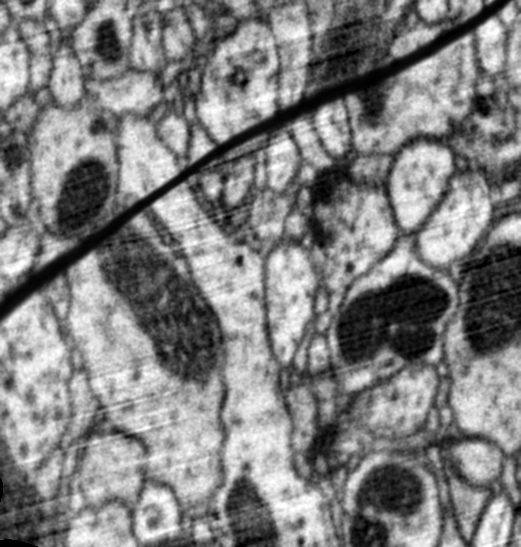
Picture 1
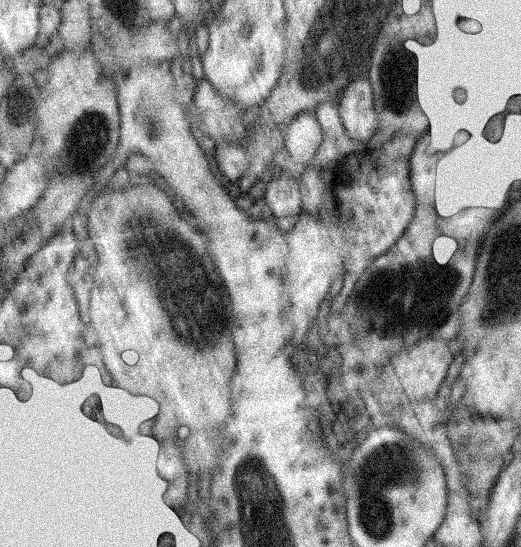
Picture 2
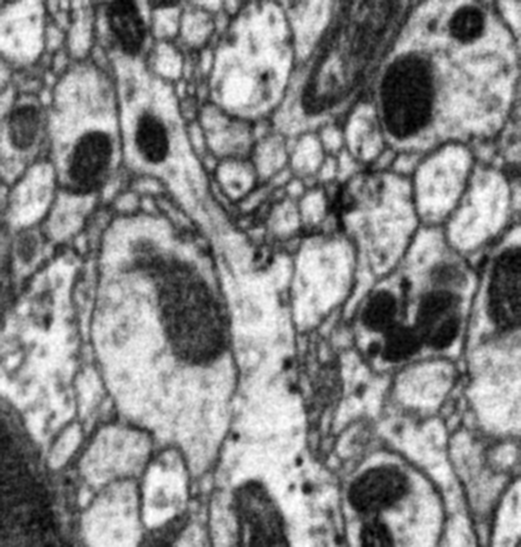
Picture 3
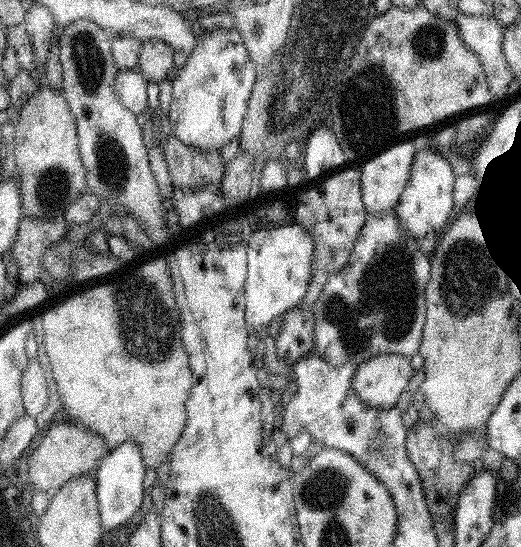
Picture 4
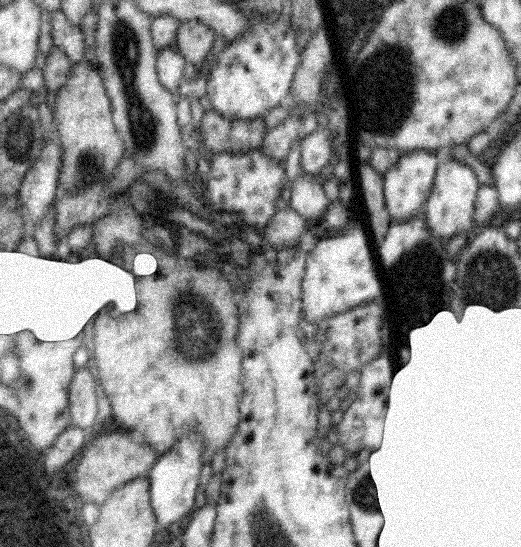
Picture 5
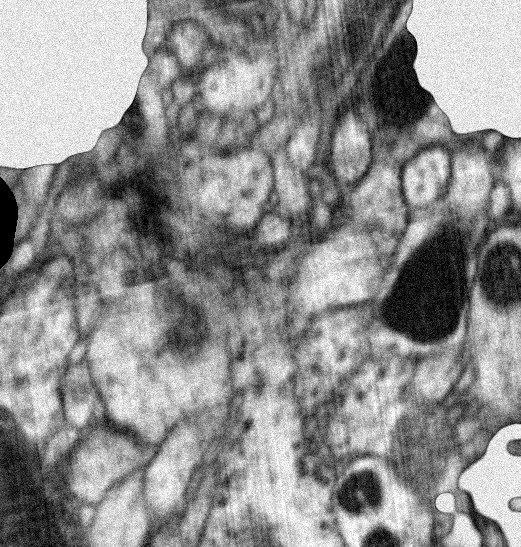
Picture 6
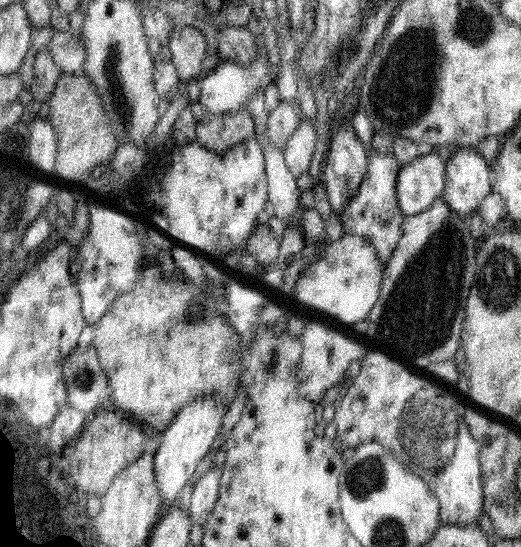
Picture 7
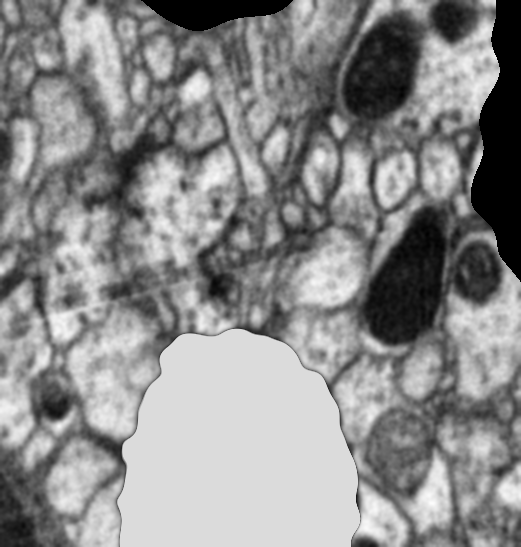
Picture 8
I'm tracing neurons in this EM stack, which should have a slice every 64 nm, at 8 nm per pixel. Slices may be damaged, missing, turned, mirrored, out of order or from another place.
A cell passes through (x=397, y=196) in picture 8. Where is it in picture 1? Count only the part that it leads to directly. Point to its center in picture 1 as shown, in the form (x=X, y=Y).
(x=420, y=180)

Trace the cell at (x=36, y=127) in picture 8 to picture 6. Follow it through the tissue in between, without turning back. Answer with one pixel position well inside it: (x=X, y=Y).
(x=43, y=170)

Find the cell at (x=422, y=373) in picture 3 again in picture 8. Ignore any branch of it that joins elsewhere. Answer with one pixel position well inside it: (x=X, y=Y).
(x=422, y=371)

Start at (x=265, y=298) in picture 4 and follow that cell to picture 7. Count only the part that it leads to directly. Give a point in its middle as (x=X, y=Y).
(x=344, y=288)

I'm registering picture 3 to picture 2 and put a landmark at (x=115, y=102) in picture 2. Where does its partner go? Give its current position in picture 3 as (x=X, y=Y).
(x=117, y=123)

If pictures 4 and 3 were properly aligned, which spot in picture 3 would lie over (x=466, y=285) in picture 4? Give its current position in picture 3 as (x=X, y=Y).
(x=517, y=289)

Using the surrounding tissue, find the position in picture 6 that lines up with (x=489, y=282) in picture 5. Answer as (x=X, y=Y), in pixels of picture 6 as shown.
(x=506, y=278)

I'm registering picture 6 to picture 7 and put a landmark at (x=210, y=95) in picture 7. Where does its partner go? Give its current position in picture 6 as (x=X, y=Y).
(x=213, y=89)

